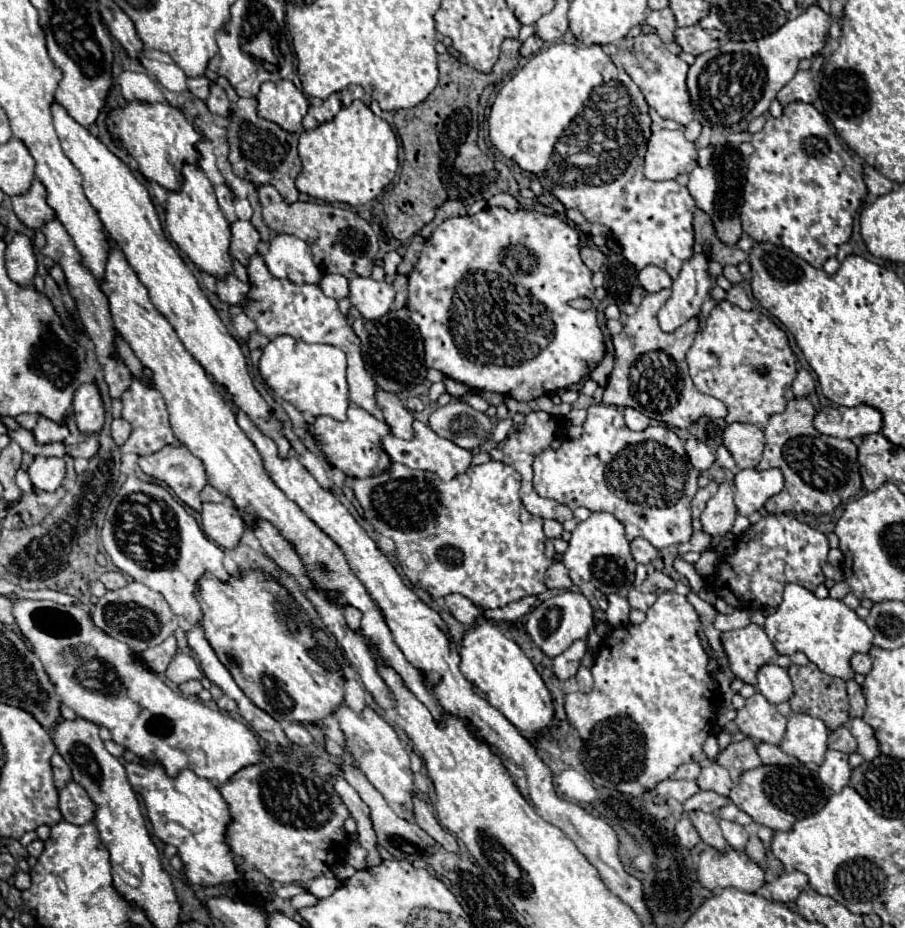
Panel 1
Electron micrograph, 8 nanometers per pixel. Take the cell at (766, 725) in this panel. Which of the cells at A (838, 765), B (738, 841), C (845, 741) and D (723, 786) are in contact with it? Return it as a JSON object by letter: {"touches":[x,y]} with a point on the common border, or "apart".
{"A":"apart","B":"apart","C":"apart","D":"apart"}

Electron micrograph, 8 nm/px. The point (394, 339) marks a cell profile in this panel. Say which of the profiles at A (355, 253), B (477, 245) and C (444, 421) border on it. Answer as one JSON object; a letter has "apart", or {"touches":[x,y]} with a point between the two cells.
{"A":"apart","B":{"touches":[420,333]},"C":"apart"}

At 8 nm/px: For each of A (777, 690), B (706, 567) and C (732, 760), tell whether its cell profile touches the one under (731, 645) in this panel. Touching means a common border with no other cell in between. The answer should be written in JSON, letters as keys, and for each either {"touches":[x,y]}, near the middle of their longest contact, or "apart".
{"A":{"touches":[759,668]},"B":"apart","C":"apart"}

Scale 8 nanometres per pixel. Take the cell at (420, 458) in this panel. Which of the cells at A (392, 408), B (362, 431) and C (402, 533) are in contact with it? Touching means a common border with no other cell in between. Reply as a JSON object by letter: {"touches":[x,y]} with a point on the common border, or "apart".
{"A":{"touches":[404,438]},"B":{"touches":[385,449]},"C":{"touches":[431,471]}}

